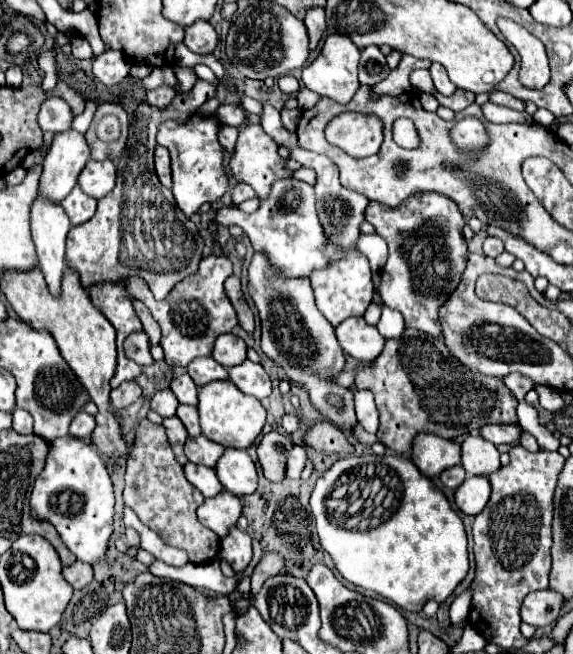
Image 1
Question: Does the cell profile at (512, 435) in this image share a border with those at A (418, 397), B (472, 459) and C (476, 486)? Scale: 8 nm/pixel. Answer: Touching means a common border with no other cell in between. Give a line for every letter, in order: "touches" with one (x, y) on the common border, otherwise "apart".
A: touches (498, 423)
B: touches (487, 439)
C: apart

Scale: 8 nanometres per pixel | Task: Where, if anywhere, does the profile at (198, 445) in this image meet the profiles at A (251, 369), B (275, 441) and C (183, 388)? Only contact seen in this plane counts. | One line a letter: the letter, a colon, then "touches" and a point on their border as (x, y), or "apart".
A: apart
B: apart
C: apart

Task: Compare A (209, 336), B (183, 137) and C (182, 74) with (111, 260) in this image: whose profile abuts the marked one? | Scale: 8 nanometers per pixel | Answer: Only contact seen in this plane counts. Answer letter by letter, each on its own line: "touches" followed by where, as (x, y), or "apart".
A: touches (180, 280)
B: touches (171, 120)
C: touches (190, 92)

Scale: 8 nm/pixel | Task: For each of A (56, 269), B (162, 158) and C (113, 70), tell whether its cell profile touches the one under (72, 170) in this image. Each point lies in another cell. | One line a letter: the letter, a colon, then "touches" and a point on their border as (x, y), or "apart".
A: touches (48, 199)
B: apart
C: apart

